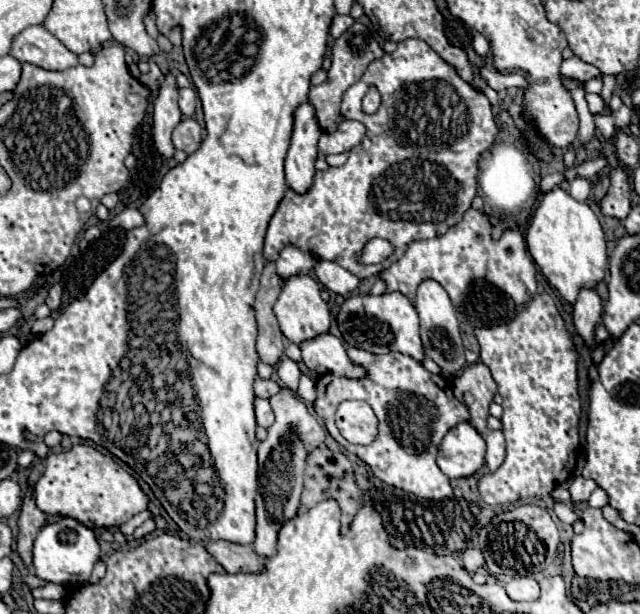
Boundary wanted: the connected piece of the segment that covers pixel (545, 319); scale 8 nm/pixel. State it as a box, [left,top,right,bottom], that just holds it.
[475,294,581,504]

